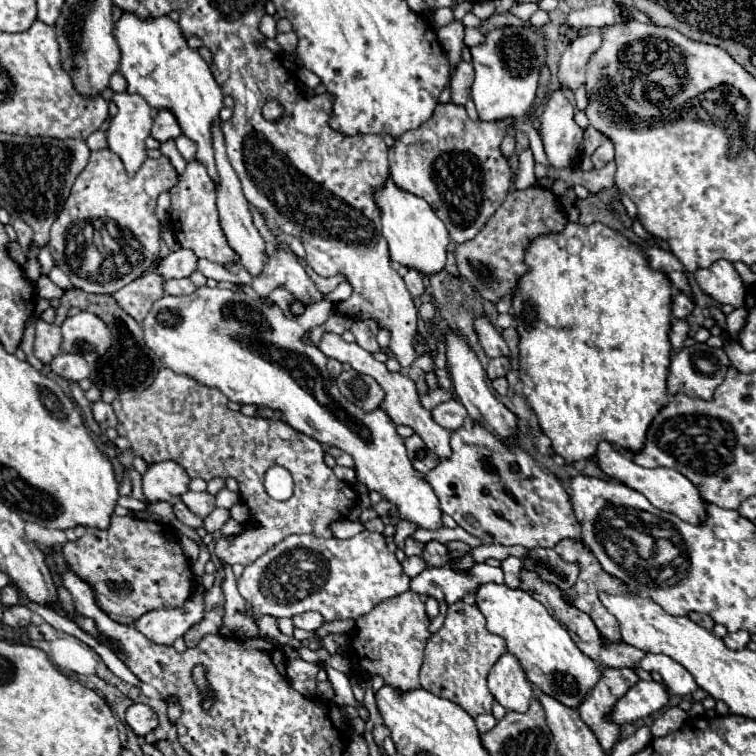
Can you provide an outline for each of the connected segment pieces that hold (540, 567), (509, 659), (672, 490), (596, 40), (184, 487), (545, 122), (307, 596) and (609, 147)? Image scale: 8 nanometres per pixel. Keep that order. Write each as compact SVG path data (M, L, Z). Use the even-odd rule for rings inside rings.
M544 547L530 549L522 557L522 567L528 571L534 571L544 583L556 585L562 591L562 595L564 595L564 589L572 587L580 575L578 563L564 561L554 549L544 549Z
M504 653L498 663L490 669L488 689L492 697L506 709L526 713L534 691L520 661L512 653Z
M602 443L602 445L598 447L598 465L600 465L600 469L602 469L606 475L610 475L610 477L614 477L616 481L620 481L620 483L636 489L638 493L642 493L656 509L674 513L674 515L678 515L682 521L686 521L686 523L690 523L690 525L700 525L700 523L706 521L706 517L708 517L708 509L706 509L708 505L706 505L706 501L702 499L698 487L696 487L690 479L686 479L682 473L678 473L676 469L668 469L668 467L644 469L644 467L636 465L630 457L622 455L622 453L616 451L612 445L606 445L606 443Z
M590 31L570 43L570 47L564 51L560 59L558 79L564 89L576 91L582 83L586 83L586 67L590 57L600 49L602 45L602 33Z
M176 461L150 465L144 473L144 497L148 501L172 501L190 489L190 477Z
M556 89L540 115L538 129L546 157L554 169L576 167L584 129L574 121L574 103L564 89Z
M360 531L352 539L336 539L336 537L316 537L316 535L290 535L282 539L274 549L266 555L244 567L244 573L238 579L240 595L250 601L262 615L272 617L296 617L306 611L318 611L324 621L334 619L358 619L384 599L396 597L408 591L410 579L404 575L400 561L394 551L388 549L384 535Z
M604 141L594 153L592 153L592 163L594 169L602 169L608 161L614 159L614 145L610 141Z

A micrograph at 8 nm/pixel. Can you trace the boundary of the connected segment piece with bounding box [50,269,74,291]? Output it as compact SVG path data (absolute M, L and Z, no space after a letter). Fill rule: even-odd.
M54 269L54 271L50 271L50 279L52 279L52 283L56 283L60 289L64 289L64 291L70 291L70 289L74 289L74 285L72 285L72 281L66 277L66 273L62 273L60 269Z

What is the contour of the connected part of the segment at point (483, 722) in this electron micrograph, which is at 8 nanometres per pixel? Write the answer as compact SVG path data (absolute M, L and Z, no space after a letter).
M482 715L482 717L476 717L474 721L476 721L476 727L478 727L480 733L488 733L488 731L494 729L496 723L498 723L498 721L494 719L494 715Z

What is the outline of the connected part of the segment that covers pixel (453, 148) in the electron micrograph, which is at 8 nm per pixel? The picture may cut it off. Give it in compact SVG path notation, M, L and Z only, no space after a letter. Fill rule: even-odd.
M452 101L438 103L424 125L396 137L388 151L394 183L400 189L426 199L446 225L454 243L474 239L512 189L512 171L508 159L500 153L500 143L508 133L506 125L510 121L512 119L496 123L472 121L462 105Z

